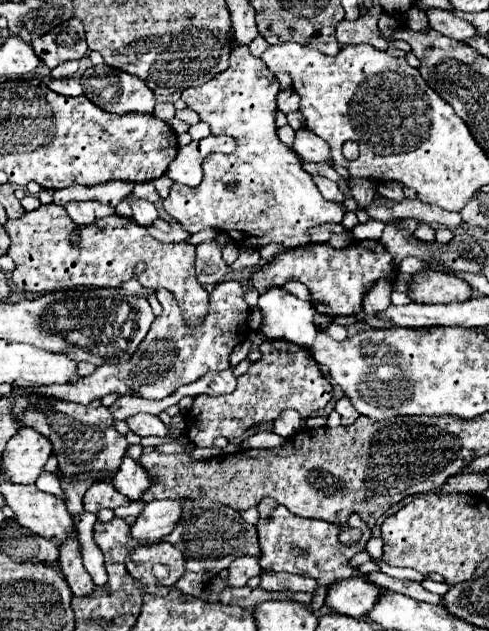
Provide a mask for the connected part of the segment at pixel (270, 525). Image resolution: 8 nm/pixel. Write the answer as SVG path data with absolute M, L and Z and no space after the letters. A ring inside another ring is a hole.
M263 499L259 503L259 523L257 523L257 531L259 531L259 543L261 543L261 559L259 565L265 571L287 571L287 573L295 573L295 575L305 575L317 581L317 589L313 591L313 601L309 603L309 609L317 615L319 609L325 603L325 593L327 593L327 585L345 577L355 577L357 569L349 565L349 559L363 551L369 537L371 537L371 529L357 517L351 515L347 519L349 527L357 527L363 531L363 537L359 541L359 545L341 545L337 535L339 535L339 527L327 521L319 521L319 519L305 519L305 517L297 517L293 513L289 513L283 505L275 503L275 499ZM299 545L305 549L311 549L311 555L293 555L291 547Z

